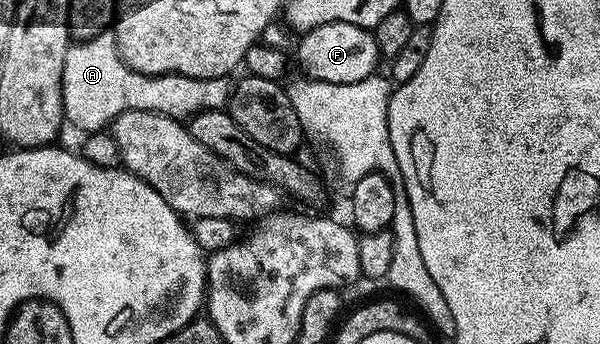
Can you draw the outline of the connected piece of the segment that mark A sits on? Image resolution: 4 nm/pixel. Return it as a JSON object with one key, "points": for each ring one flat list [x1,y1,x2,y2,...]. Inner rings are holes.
{"points":[[111,30,103,31,90,41,76,41,66,53,66,61,62,65,62,101,64,102,64,118,69,124,80,130,80,133,105,130,112,120,124,111,153,111,159,115,169,115,172,119,187,120,200,111,218,111,227,104,230,94,230,83,223,79,199,79,185,75,143,75,130,69,122,61,116,48,116,37]]}

